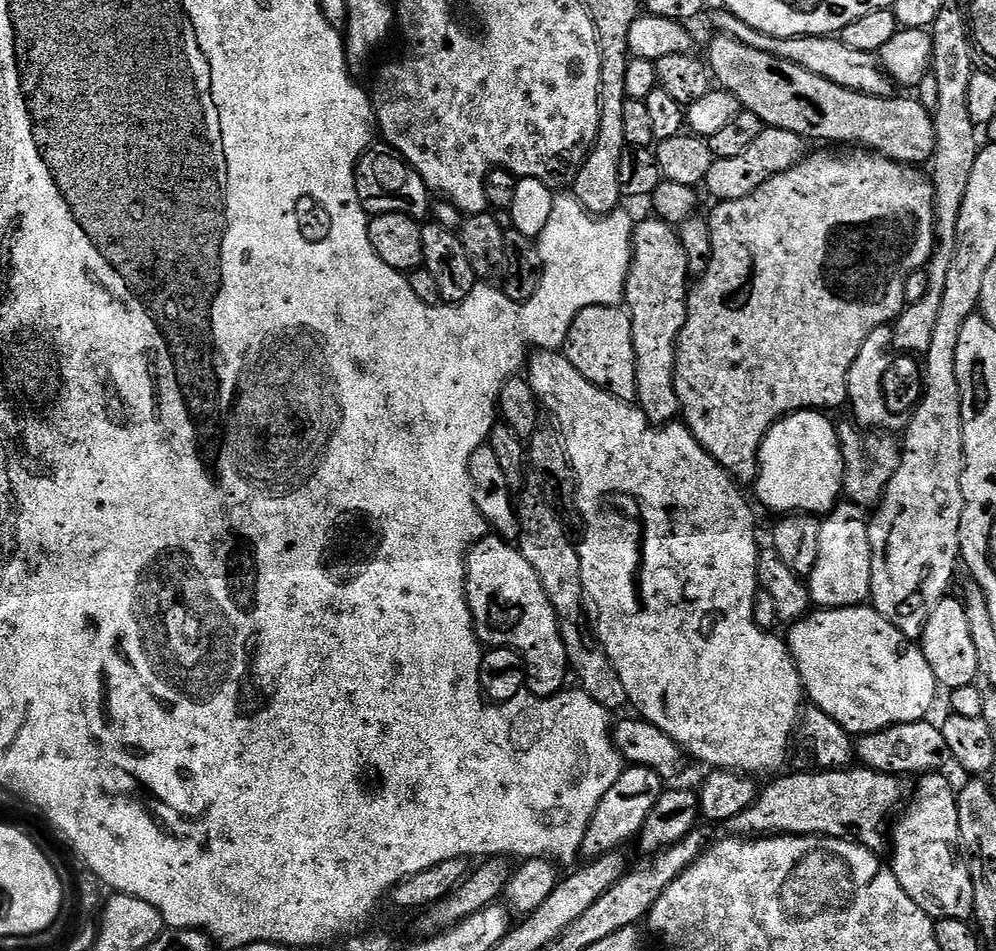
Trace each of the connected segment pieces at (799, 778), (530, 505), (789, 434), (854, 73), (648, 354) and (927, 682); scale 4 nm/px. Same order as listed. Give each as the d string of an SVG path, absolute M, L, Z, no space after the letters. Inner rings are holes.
M849 766L839 772L792 770L789 776L784 775L777 775L773 779L777 780L765 788L763 785L749 808L726 821L733 837L829 836L853 840L875 853L883 844L885 847L886 825L905 799L901 777L863 766Z
M525 491L523 493L525 496L521 500L519 497L518 507L516 508L516 519L520 521L518 547L521 554L526 558L526 562L530 562L530 566L534 566L534 574L538 574L538 578L542 582L542 590L546 594L546 598L550 598L550 606L560 623L560 641L566 646L566 658L571 675L575 679L576 676L580 679L579 687L586 694L590 694L590 698L594 698L594 702L598 702L598 706L602 706L610 714L616 714L619 708L627 709L629 707L626 686L622 686L622 678L618 678L618 670L614 670L606 650L600 645L600 639L597 638L595 631L590 627L589 617L588 620L584 617L586 597L582 586L582 566L580 565L577 545L574 543L573 537L572 540L568 537L563 522L556 517L559 516L557 509L550 508L539 491L531 491Z
M820 410L790 412L788 415L783 416L782 419L768 427L768 432L764 435L762 442L760 443L760 453L756 458L756 479L754 481L754 489L756 488L757 501L755 500L755 503L757 505L760 503L762 507L769 508L770 511L776 512L775 514L827 514L836 507L842 496L844 463L840 454L840 436L837 425L835 423L832 425L824 416L827 415Z
M720 6L712 16L715 31L721 36L729 36L746 46L754 46L754 50L762 50L766 54L774 54L786 62L794 62L794 66L802 66L802 70L810 70L810 74L818 74L818 78L826 78L846 90L854 90L862 94L870 94L878 98L887 98L897 91L898 85L892 75L884 69L879 55L874 52L853 50L846 46L839 38L832 36L771 36L754 30L754 26L746 26L742 18Z
M649 218L635 225L632 233L632 261L624 287L623 307L630 318L632 337L634 338L634 358L636 359L636 398L635 403L642 410L645 421L649 425L673 423L680 416L680 403L674 386L676 373L676 344L680 340L680 332L684 329L688 313L688 293L690 291L690 273L686 250L682 250L682 242L677 229L665 220Z
M863 603L852 608L812 610L787 631L786 643L807 699L830 714L830 718L834 718L834 722L842 725L853 737L859 738L895 724L922 720L929 715L938 693L934 670L930 670L930 662L926 662L926 654L919 643L906 638L894 622L886 622L876 608Z

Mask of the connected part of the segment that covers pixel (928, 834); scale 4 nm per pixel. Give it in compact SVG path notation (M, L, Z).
M943 771L926 772L915 781L916 793L913 794L912 801L911 796L907 801L908 809L906 804L903 811L895 817L896 825L894 820L890 828L890 867L902 890L906 890L906 894L910 894L913 902L927 916L931 916L933 921L971 921L974 884L970 878L970 870L962 866L957 789L954 784L952 788L951 782L944 775Z

